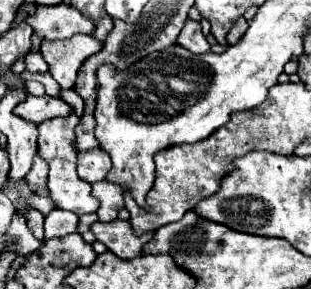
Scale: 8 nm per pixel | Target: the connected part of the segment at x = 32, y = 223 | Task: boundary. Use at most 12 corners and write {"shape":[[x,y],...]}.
{"shape":[[36,209],[26,211],[28,229],[36,239],[44,239],[44,215]]}

